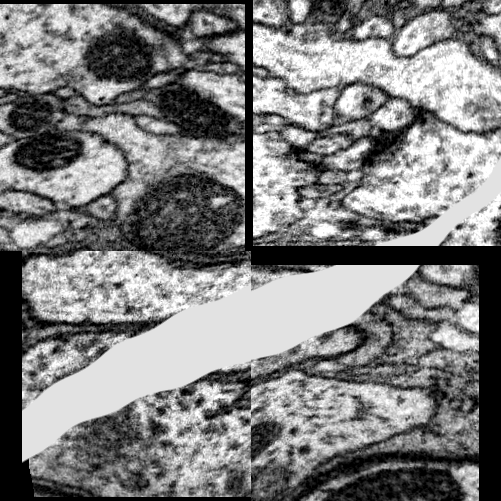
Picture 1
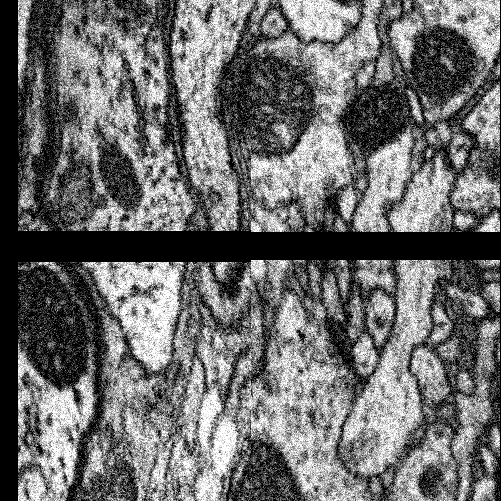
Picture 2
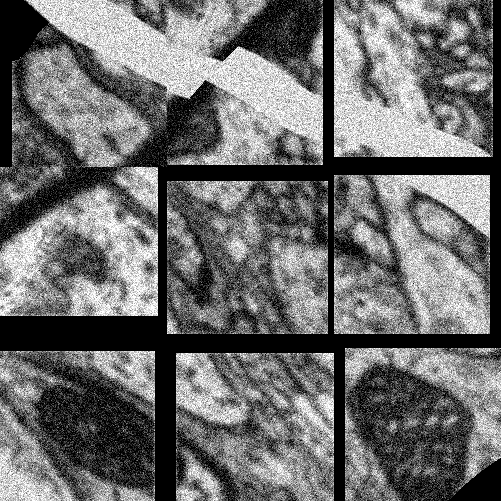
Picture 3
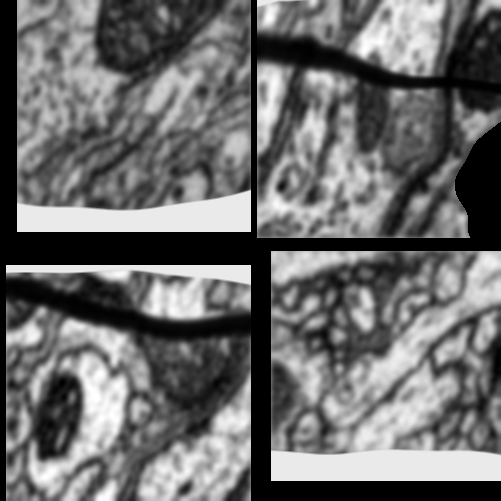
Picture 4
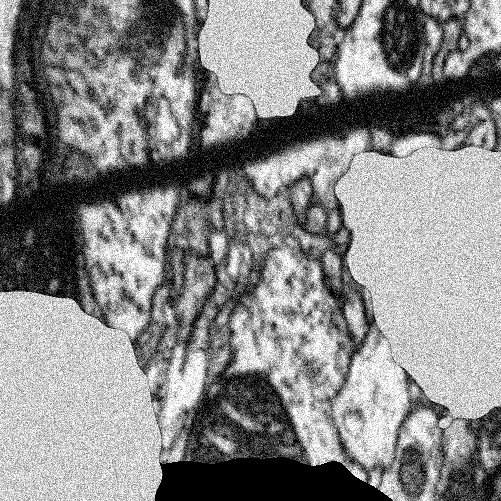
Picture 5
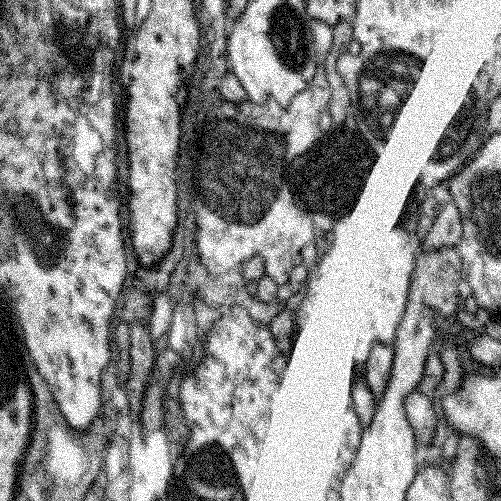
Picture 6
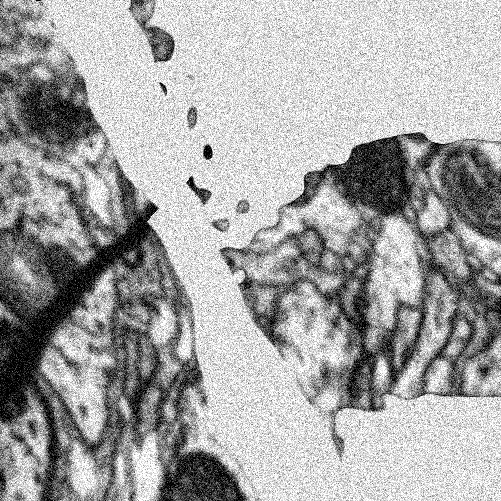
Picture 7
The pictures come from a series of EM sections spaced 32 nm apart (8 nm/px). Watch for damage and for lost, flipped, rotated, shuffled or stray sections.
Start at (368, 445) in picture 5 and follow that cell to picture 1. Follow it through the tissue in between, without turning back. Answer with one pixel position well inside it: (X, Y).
(450, 78)

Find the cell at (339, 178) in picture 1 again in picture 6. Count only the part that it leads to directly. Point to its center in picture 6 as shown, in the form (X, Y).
(268, 291)

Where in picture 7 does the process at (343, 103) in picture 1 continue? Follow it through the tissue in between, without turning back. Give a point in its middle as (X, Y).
(410, 319)

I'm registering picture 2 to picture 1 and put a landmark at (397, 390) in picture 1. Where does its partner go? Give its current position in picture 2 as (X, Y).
(170, 324)

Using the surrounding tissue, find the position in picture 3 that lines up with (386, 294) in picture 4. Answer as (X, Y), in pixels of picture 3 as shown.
(471, 102)

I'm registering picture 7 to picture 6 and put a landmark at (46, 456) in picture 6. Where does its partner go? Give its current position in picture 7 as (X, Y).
(69, 471)

